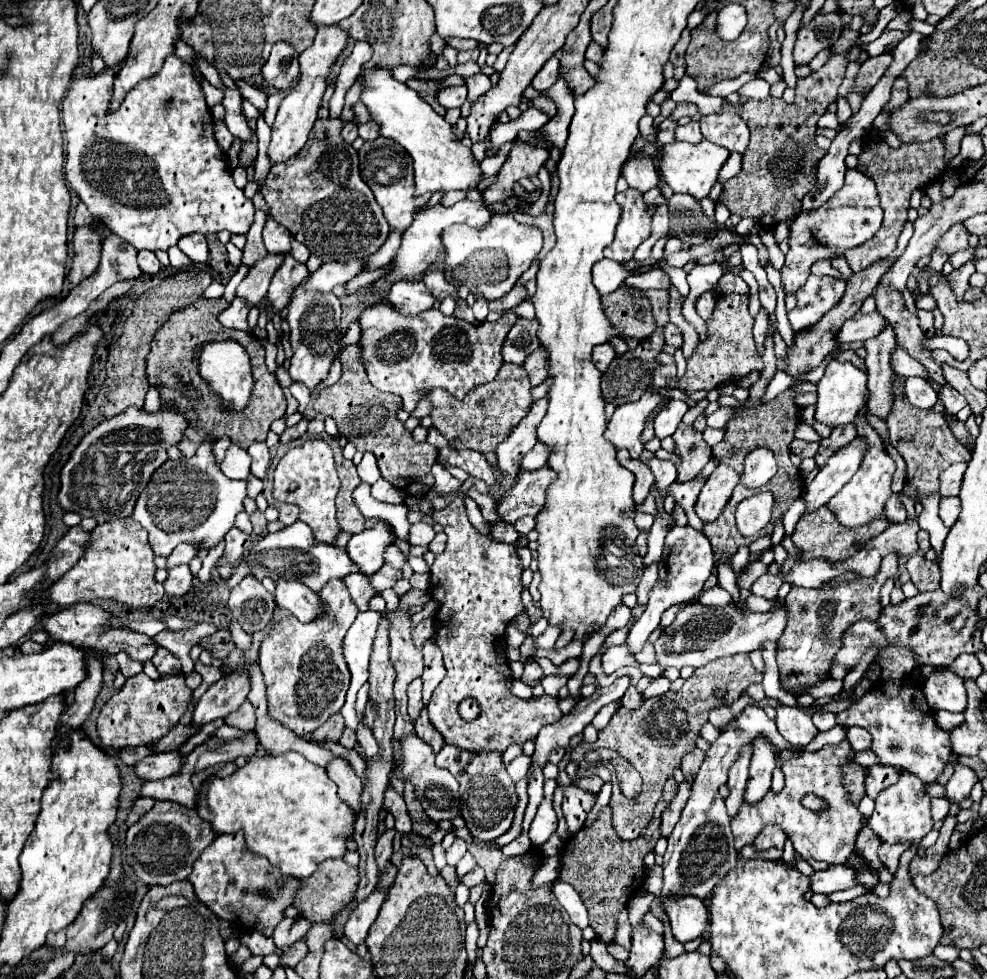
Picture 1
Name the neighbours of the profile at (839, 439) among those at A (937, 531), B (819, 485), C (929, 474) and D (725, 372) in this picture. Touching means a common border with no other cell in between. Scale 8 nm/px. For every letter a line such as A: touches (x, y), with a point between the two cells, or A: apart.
A: apart
B: touches (837, 451)
C: apart
D: apart

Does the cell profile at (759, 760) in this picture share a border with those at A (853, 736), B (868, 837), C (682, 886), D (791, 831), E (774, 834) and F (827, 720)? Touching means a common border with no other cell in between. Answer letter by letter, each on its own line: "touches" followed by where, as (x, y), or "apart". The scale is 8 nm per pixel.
A: apart
B: apart
C: touches (766, 736)
D: touches (758, 801)
E: apart
F: apart

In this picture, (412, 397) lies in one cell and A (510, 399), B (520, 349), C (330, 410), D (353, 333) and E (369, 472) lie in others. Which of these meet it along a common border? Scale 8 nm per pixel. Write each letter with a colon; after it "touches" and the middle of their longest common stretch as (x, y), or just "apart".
A: touches (469, 390)
B: touches (505, 340)
C: touches (371, 382)
D: touches (360, 330)
E: apart

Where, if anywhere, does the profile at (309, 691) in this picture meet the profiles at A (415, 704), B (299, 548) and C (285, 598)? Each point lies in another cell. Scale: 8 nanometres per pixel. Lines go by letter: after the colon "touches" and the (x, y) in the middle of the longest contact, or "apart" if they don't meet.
A: apart
B: touches (327, 582)
C: touches (299, 619)

